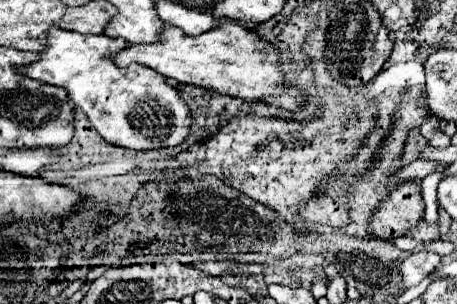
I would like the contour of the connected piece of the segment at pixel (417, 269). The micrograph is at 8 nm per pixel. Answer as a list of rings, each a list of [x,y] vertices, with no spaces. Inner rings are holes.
[[[415,252],[411,254],[407,260],[403,260],[401,264],[401,274],[403,274],[403,282],[405,288],[411,288],[415,284],[419,284],[425,276],[429,276],[437,266],[439,266],[441,256],[435,252]]]

